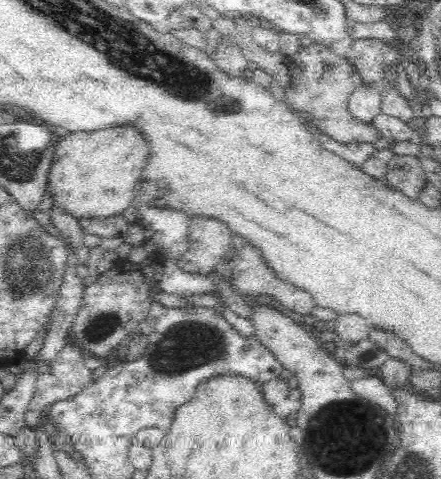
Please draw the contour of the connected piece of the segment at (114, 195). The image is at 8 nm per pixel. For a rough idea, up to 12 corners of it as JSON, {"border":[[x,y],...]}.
{"border":[[135,128],[69,133],[53,208],[104,219],[135,201],[149,150]]}

